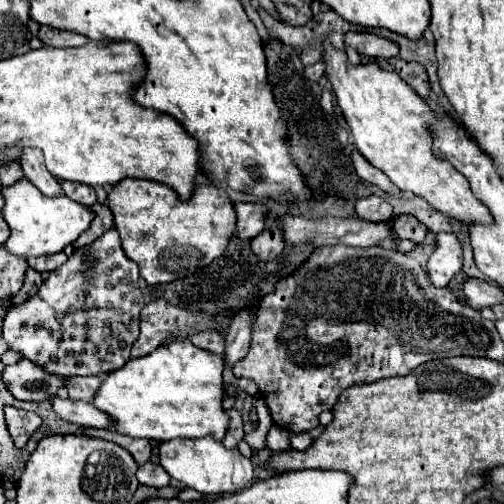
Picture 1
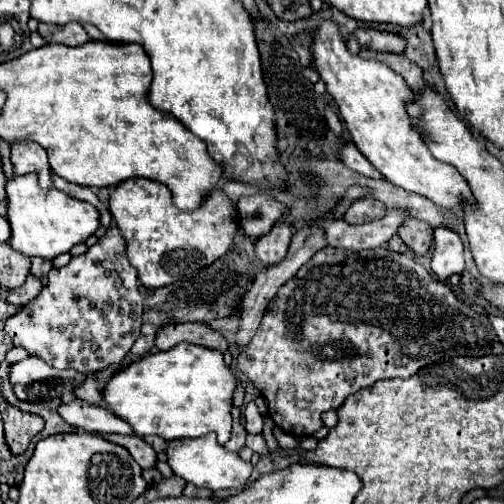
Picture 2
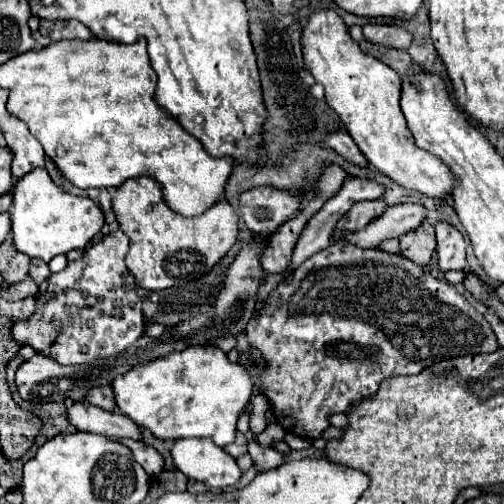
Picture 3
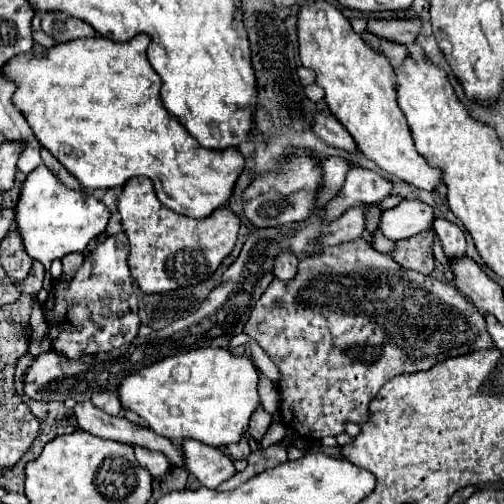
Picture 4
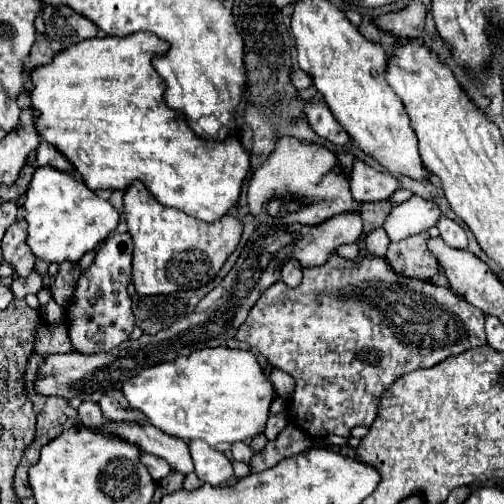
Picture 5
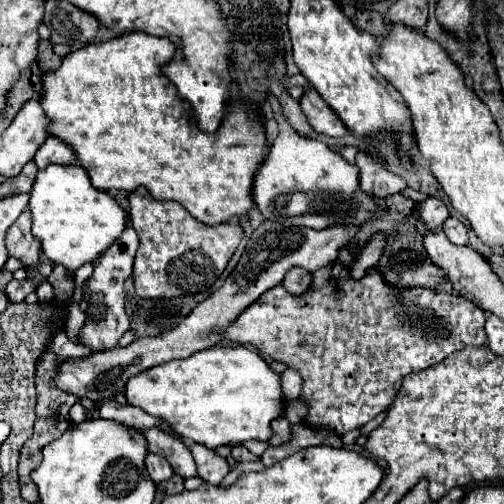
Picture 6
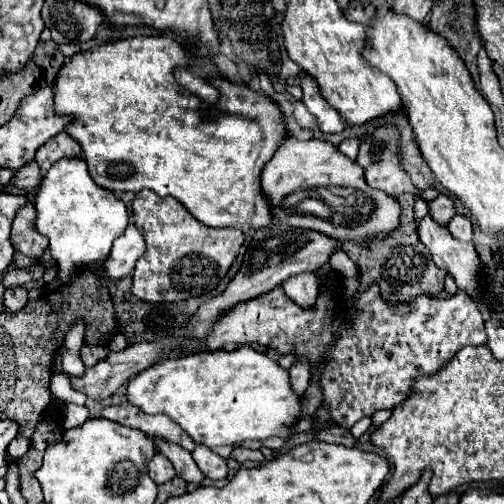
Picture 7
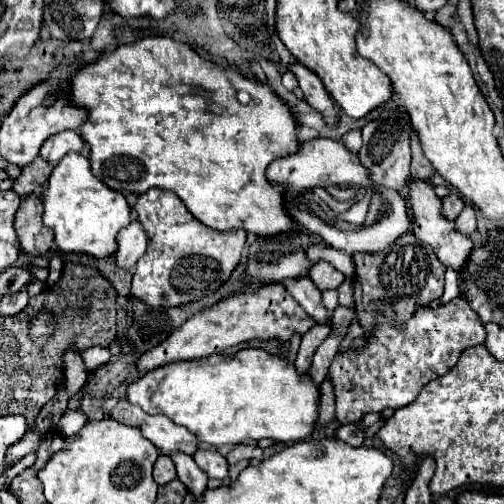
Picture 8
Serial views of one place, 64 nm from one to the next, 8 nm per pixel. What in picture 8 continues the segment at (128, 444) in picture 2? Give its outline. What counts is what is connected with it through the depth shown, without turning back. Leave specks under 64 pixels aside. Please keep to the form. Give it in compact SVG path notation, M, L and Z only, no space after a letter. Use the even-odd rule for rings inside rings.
M158 456L156 464L154 464L154 480L164 486L168 484L170 480L176 478L176 468L174 468L174 462L168 458L168 456Z

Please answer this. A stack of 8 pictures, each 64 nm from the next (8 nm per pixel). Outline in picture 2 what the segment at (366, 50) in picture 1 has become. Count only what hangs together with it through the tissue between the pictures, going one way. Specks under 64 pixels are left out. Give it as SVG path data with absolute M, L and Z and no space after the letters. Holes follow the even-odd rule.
M358 28L354 34L358 36L360 46L368 48L368 50L402 54L406 48L406 40L398 34L392 34L392 32L380 32L376 28Z

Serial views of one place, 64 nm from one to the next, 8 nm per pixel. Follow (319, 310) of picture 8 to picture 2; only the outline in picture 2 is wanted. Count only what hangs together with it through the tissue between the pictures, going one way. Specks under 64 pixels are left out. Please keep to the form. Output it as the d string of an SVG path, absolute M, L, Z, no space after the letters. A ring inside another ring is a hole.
M290 222L276 224L266 236L256 240L258 258L266 266L272 266L272 264L278 264L280 260L284 260L292 234L294 234L294 224L290 224Z

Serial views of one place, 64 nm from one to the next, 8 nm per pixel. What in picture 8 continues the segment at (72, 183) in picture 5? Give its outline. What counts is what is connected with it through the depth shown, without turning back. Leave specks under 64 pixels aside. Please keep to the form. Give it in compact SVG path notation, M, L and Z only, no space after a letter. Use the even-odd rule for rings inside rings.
M72 152L60 160L44 188L44 224L54 230L54 244L62 252L84 252L96 258L112 256L118 248L116 234L130 224L130 206L122 192L108 188L92 176L90 160Z

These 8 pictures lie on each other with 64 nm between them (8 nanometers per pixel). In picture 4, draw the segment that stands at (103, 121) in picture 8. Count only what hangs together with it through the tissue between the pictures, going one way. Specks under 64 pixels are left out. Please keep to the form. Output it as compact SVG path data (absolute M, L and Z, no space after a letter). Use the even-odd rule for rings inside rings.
M136 34L126 42L114 42L102 36L78 38L48 48L48 56L44 58L32 54L12 58L4 66L4 76L18 86L12 100L28 120L38 142L78 178L84 190L120 188L134 176L146 176L152 180L158 200L166 208L190 218L208 218L212 212L228 204L234 184L246 166L244 156L238 148L202 148L198 140L182 128L178 118L166 112L160 100L162 80L146 56L148 44L148 34Z

